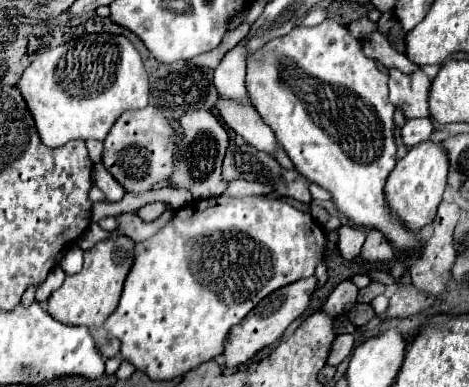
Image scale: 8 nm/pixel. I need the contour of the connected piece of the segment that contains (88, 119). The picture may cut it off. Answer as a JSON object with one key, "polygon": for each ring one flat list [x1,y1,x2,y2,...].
{"polygon":[[91,33,37,55,17,89,29,105,43,145,61,147,73,139,103,141,123,111,147,105,149,77,139,51,127,37]]}

